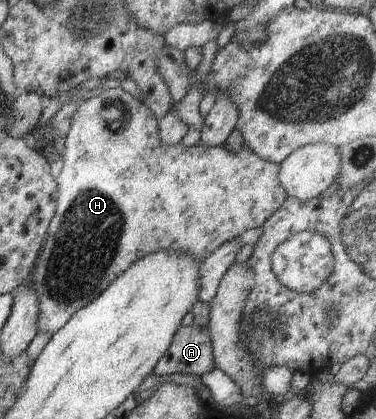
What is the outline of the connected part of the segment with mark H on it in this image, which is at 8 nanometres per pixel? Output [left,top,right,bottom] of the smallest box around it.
[30,87,286,334]

